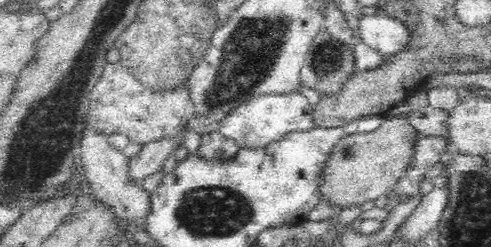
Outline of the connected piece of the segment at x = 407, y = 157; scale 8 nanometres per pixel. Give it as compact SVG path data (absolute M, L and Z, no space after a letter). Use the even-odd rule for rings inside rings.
M388 118L371 132L345 136L339 140L329 158L325 182L321 184L321 200L327 200L333 207L346 208L387 196L413 167L415 144L421 136L409 118Z

